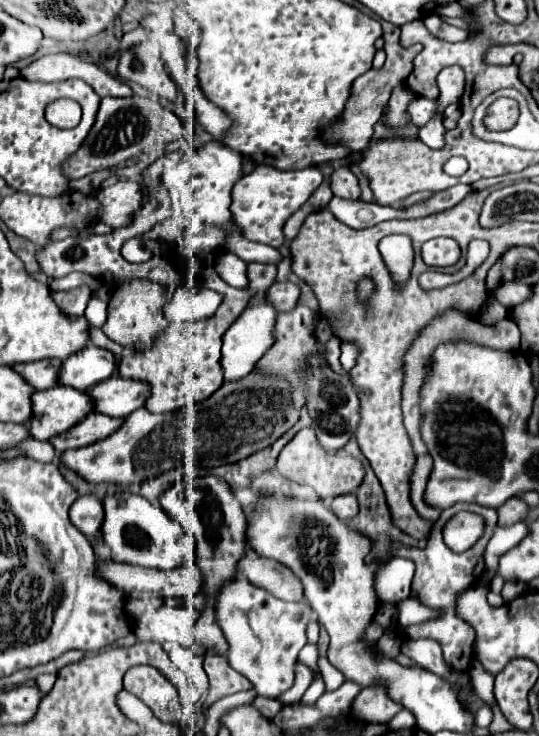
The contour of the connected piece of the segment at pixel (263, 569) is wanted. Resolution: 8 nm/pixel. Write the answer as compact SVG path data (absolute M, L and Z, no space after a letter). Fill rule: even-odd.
M248 554L248 556L244 556L244 560L240 560L236 574L246 576L252 584L268 590L270 594L278 596L280 600L300 602L304 598L300 580L292 574L290 568L286 568L284 564L280 564L276 560Z

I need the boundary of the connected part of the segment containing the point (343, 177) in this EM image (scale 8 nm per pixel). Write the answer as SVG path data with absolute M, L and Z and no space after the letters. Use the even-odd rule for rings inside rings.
M349 167L340 168L332 174L332 192L342 198L360 198L360 186L358 186L358 176Z

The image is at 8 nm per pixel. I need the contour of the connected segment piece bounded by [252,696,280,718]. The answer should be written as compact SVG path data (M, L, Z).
M262 696L258 700L254 700L252 706L258 708L266 718L274 718L280 712L280 708L276 708L276 702L274 700L264 700Z

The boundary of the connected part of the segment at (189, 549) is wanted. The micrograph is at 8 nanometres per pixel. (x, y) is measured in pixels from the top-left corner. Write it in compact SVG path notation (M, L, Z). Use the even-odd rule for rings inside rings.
M132 492L106 494L102 504L104 522L100 532L114 562L156 570L172 570L180 564L196 562L196 540L192 540L192 534L184 532L158 504L152 504Z

